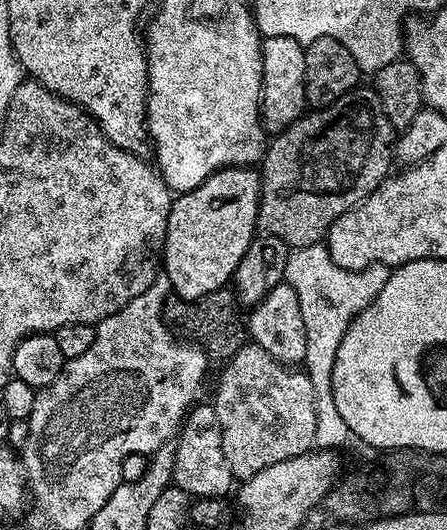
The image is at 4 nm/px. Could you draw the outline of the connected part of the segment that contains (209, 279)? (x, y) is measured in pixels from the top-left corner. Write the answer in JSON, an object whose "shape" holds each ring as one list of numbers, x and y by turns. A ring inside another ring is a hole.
{"shape":[[225,166,198,188,173,197,162,273,170,280,175,297,201,298,225,289,235,279,238,264,257,233,259,207,260,175,247,166]]}

